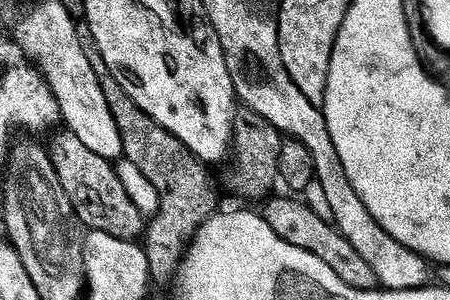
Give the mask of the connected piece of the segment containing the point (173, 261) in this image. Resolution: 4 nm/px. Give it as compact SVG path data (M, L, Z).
M77 23L79 41L83 44L83 53L87 61L91 61L91 69L95 69L95 77L99 77L99 85L103 89L103 97L107 97L107 109L111 109L111 117L115 117L115 129L119 129L121 153L139 168L139 173L155 185L155 193L159 193L159 209L148 216L143 232L143 246L147 257L147 269L150 280L154 284L168 284L177 274L177 267L185 255L185 248L193 240L193 234L218 210L217 191L209 177L210 168L196 159L163 125L159 125L125 91L125 84L119 82L107 69L103 57L93 46L93 36L89 34L88 23Z

